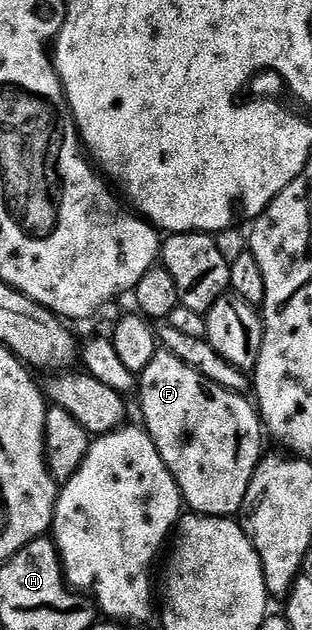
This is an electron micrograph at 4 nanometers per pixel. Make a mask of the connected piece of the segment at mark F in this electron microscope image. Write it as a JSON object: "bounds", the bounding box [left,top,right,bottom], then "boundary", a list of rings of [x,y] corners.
{"bounds":[138,351,265,518],"boundary":[[[166,351],[156,352],[149,367],[138,374],[138,393],[139,405],[143,408],[142,424],[153,439],[161,459],[165,459],[165,467],[169,467],[186,508],[205,517],[234,518],[235,512],[238,509],[240,512],[247,504],[249,483],[265,453],[265,429],[256,406],[250,400],[247,402],[248,398],[244,394],[234,393],[231,389],[205,379],[193,371],[193,367],[181,363],[177,355]]]}

